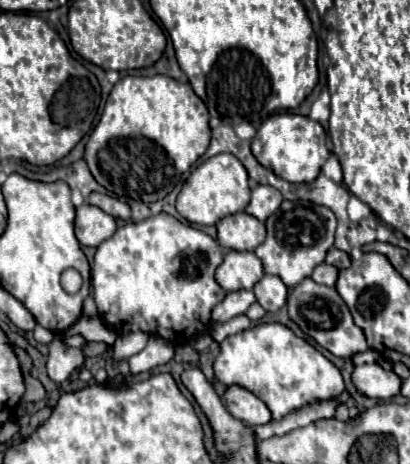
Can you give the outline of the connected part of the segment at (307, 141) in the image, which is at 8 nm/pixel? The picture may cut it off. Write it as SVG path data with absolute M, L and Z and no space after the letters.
M274 113L270 115L258 129L252 139L252 153L258 163L278 177L290 183L310 183L318 177L324 161L328 159L330 151L326 145L326 131L318 121L312 121L304 115L292 113Z

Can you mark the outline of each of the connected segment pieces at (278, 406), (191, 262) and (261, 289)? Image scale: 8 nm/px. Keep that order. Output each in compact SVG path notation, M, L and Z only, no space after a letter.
M260 323L226 337L220 343L220 353L212 367L220 383L242 385L260 397L268 405L274 421L304 405L336 399L344 391L344 379L338 367L282 323Z
M158 213L138 223L128 223L116 229L116 233L96 247L94 267L92 267L92 287L98 311L102 311L104 321L118 333L146 331L160 335L172 343L184 337L208 333L212 327L210 311L222 301L226 291L216 283L214 271L222 263L222 251L216 239L206 235L192 225L180 223L168 213Z
M264 275L256 285L254 285L254 295L256 301L266 309L266 311L278 311L280 307L286 305L286 285L282 283L280 277L274 275Z

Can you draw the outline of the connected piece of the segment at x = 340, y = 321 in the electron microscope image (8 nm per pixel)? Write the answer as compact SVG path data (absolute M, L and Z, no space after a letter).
M306 277L288 295L288 315L306 335L314 337L324 349L328 349L336 357L352 357L360 351L368 351L362 329L354 325L350 309L346 307L346 303L342 301L334 287L318 285L310 277Z

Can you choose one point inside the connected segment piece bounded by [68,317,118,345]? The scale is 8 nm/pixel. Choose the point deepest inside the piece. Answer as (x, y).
(94, 329)

